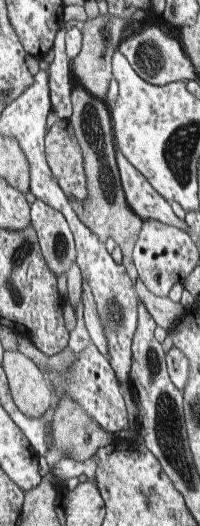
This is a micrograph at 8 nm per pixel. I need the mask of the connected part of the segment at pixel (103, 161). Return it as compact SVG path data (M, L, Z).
M81 84L71 92L72 114L69 119L73 126L81 153L83 154L83 169L87 178L87 199L83 202L71 199L71 207L77 217L106 245L111 238L122 249L123 267L133 283L138 279L138 271L133 261L133 248L139 239L143 219L127 203L123 195L119 171L117 171L117 155L113 151L113 131L111 131L111 117L103 101L92 96Z

